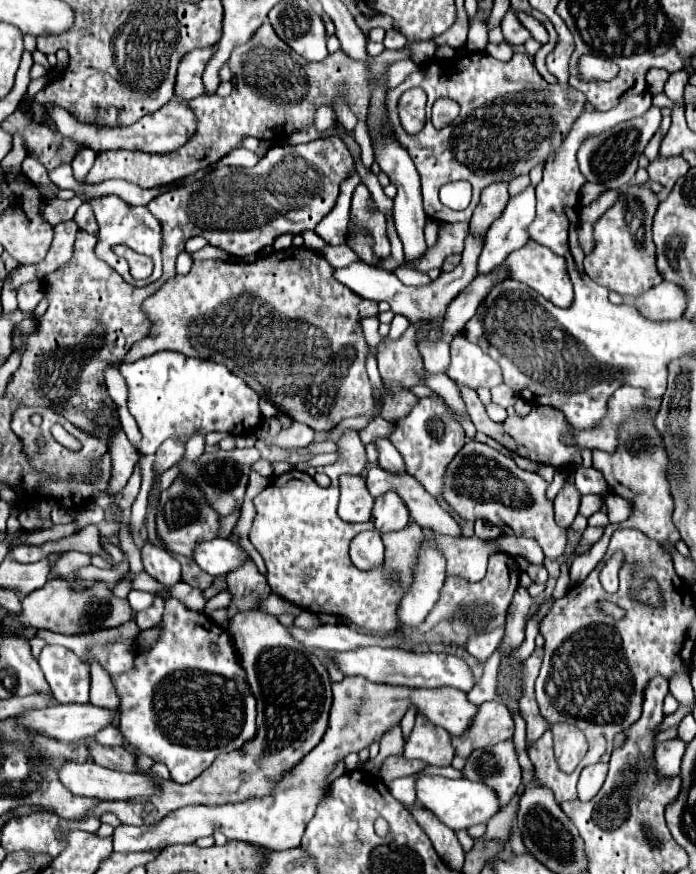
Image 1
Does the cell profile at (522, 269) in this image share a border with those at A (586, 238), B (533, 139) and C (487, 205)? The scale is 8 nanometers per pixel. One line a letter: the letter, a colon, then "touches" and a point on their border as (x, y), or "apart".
A: apart
B: apart
C: apart

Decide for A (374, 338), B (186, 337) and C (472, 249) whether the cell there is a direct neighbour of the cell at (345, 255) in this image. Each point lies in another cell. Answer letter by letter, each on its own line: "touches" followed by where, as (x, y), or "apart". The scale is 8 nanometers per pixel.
A: apart
B: touches (326, 259)
C: touches (346, 266)

